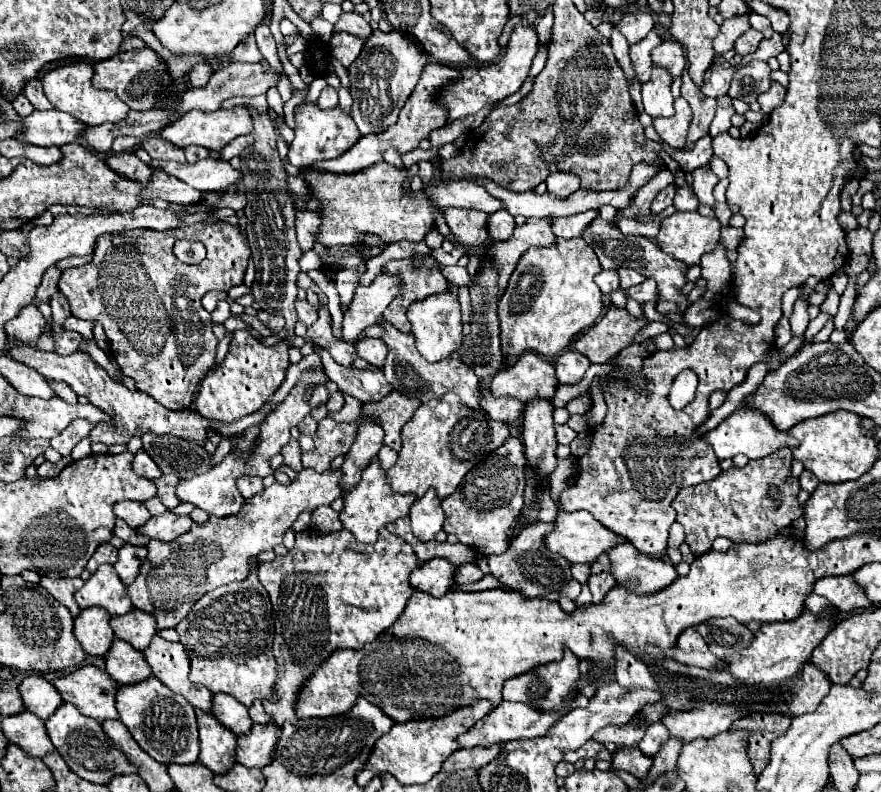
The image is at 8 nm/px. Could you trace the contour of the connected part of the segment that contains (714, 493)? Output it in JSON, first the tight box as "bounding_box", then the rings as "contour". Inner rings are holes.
{"bounding_box":[672,447,800,557],"contour":[[[782,447],[764,459],[748,461],[746,467],[732,467],[730,471],[722,471],[714,481],[694,487],[682,487],[672,501],[672,507],[676,509],[676,521],[686,531],[686,543],[690,551],[696,557],[704,555],[712,547],[716,537],[726,537],[734,543],[762,543],[768,541],[772,535],[778,535],[782,529],[790,527],[790,523],[800,517],[800,505],[796,501],[800,485],[798,479],[790,479],[790,467],[792,451],[788,447]]]}

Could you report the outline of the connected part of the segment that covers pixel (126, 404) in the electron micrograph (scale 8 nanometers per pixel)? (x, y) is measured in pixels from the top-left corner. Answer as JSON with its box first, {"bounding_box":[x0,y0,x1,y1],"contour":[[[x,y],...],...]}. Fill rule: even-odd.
{"bounding_box":[8,347,214,445],"contour":[[[10,347],[8,355],[12,355],[16,361],[24,361],[26,365],[34,367],[38,373],[46,375],[48,379],[68,383],[76,393],[86,395],[92,405],[96,405],[104,413],[112,415],[112,419],[116,421],[114,427],[96,425],[88,433],[88,439],[92,443],[98,443],[98,441],[104,443],[104,445],[128,443],[132,437],[140,437],[140,435],[144,435],[148,431],[154,431],[154,433],[172,433],[172,435],[182,437],[182,439],[192,439],[196,443],[204,443],[208,439],[206,429],[208,427],[214,429],[214,421],[212,419],[204,419],[202,415],[192,413],[190,409],[170,411],[170,409],[162,407],[160,403],[156,403],[150,395],[146,395],[142,391],[130,391],[122,383],[112,381],[110,375],[88,353],[84,353],[80,349],[76,353],[70,353],[70,355],[58,355],[58,353],[36,351],[36,349],[30,349],[30,347]]]}

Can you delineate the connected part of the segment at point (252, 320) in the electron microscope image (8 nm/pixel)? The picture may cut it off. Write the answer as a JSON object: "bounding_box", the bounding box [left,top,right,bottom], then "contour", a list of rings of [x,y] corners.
{"bounding_box":[238,313,275,337],"contour":[[[241,313],[238,317],[247,324],[250,324],[250,326],[256,329],[263,337],[275,335],[274,331],[268,329],[256,316]]]}

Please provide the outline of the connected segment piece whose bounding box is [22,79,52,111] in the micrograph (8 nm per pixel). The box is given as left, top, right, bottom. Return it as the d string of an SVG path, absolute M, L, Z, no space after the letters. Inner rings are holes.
M32 79L32 83L24 83L24 91L22 91L24 95L26 95L26 99L34 105L34 109L40 109L40 111L44 111L44 109L52 109L52 103L44 97L44 93L42 93L42 83L40 83L40 79Z

